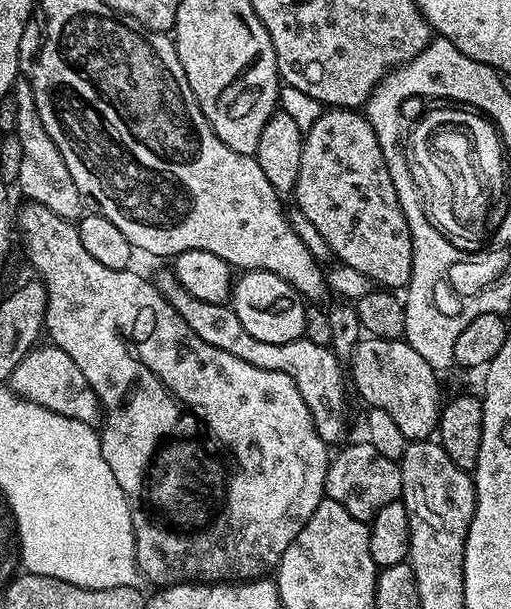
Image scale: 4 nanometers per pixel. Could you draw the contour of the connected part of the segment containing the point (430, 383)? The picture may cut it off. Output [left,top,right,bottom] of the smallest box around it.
[350,336,442,440]

